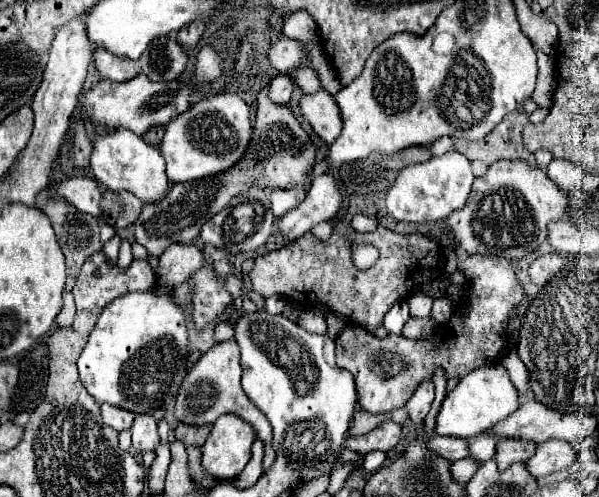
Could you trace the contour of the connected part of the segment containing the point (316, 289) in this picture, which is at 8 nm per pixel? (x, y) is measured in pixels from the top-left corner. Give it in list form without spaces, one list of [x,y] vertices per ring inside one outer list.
[[[336,224],[334,234],[328,242],[320,242],[314,234],[306,232],[288,246],[268,252],[256,258],[256,264],[250,272],[254,292],[262,298],[282,294],[292,300],[300,300],[302,306],[322,304],[334,314],[340,314],[352,322],[358,322],[366,332],[374,334],[382,326],[386,312],[400,302],[414,284],[428,282],[442,266],[438,242],[422,234],[398,234],[378,226],[368,234],[354,234],[356,244],[372,244],[378,248],[380,256],[374,266],[360,270],[354,266],[352,248],[346,240],[346,234],[352,232],[350,224]]]

